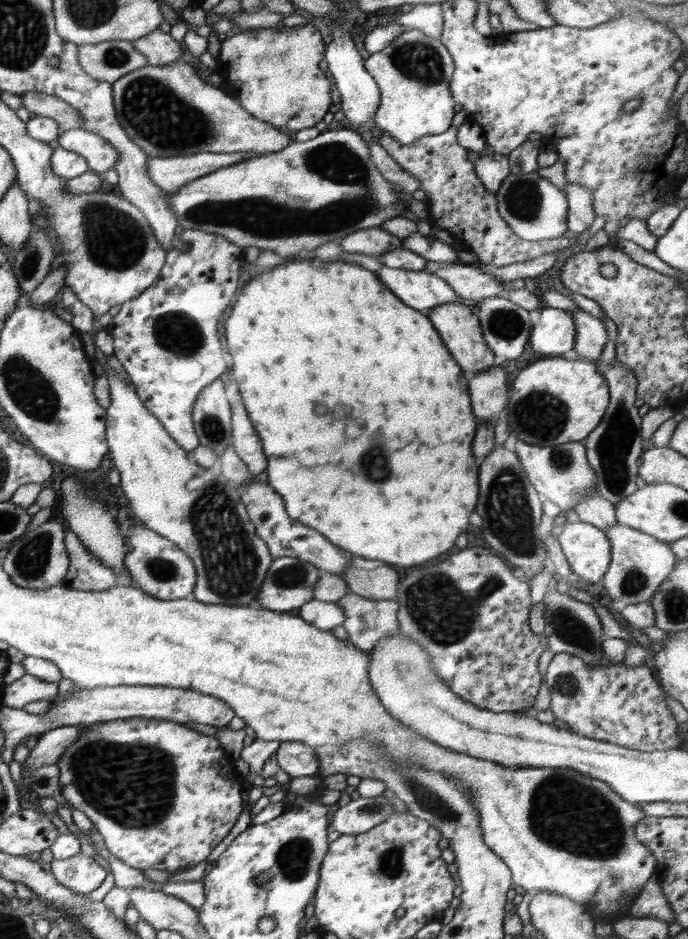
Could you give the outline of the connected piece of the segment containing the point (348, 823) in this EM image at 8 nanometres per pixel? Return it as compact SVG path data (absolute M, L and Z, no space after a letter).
M388 788L372 798L345 799L333 808L330 829L342 835L367 831L382 821L386 822L386 817L396 812L394 799L394 794Z

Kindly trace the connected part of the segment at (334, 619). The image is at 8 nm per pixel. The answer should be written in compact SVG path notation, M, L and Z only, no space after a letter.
M313 598L299 608L298 615L306 622L312 623L316 628L331 630L342 624L344 609L336 603Z

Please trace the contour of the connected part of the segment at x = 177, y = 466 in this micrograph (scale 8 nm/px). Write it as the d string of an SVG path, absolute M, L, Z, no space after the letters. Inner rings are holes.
M110 366L104 369L104 373L109 382L111 397L111 405L106 409L106 412L108 413L108 445L110 446L110 457L116 471L120 473L120 483L124 490L124 494L128 499L129 509L134 512L134 516L136 516L138 520L142 521L144 527L165 536L168 540L177 544L190 560L192 560L196 572L196 587L194 587L192 597L198 602L223 604L224 606L253 606L256 601L256 596L258 596L258 592L260 592L260 588L262 588L264 576L269 572L269 566L274 563L274 559L270 555L266 543L256 535L256 527L254 527L254 523L252 523L250 517L248 517L246 507L241 502L236 486L228 481L217 469L211 470L203 468L194 462L190 462L187 457L188 452L184 451L167 434L167 431L162 427L162 424L158 423L156 416L154 416L150 410L146 410L146 406L142 404L142 400L138 398L138 394L135 392L133 386L128 386L128 384L118 376L118 372L114 372ZM194 478L202 478L204 482L202 482L202 486L198 486L196 490L188 490L186 486L188 486L188 482L194 480Z

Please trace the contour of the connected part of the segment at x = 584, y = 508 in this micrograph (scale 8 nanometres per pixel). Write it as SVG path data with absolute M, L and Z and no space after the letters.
M598 492L593 493L586 501L583 501L574 509L582 522L593 524L596 528L606 531L606 528L617 524L615 506L600 496Z

